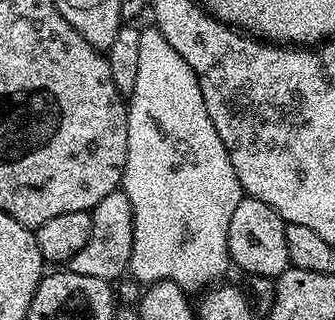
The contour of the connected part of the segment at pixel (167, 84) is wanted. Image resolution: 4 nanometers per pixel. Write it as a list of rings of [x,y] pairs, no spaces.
[[[149,24],[141,30],[139,36],[139,78],[135,79],[133,93],[128,95],[129,119],[127,120],[127,160],[123,168],[120,189],[125,191],[127,200],[131,200],[133,209],[133,223],[135,224],[135,240],[131,248],[131,260],[129,261],[129,274],[141,284],[155,282],[174,282],[179,284],[186,292],[193,290],[204,291],[214,284],[220,283],[221,278],[228,270],[231,270],[229,245],[227,244],[227,228],[231,228],[231,216],[235,208],[239,208],[239,200],[243,197],[243,191],[239,184],[239,176],[235,176],[235,168],[231,168],[231,156],[219,140],[219,132],[215,132],[215,124],[211,116],[207,116],[207,104],[203,104],[203,92],[199,92],[199,80],[195,72],[185,65],[184,60],[177,57],[175,51],[169,49],[163,32],[159,32],[156,26]]]

